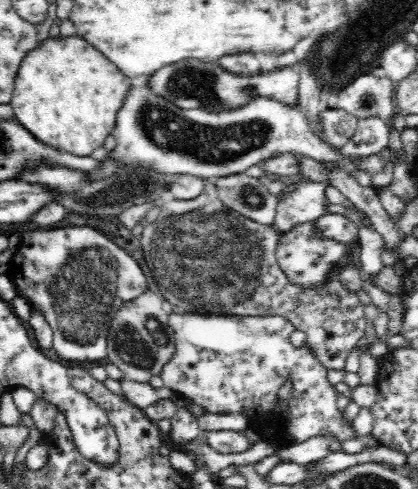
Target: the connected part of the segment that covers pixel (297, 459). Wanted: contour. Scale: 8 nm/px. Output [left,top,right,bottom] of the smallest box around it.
[277,436,336,464]

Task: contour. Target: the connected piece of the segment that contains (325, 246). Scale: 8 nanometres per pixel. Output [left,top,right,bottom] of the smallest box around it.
[275,221,350,289]

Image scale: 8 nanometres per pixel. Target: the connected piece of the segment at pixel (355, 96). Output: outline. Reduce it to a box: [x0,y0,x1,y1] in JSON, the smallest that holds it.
[336,73,396,119]

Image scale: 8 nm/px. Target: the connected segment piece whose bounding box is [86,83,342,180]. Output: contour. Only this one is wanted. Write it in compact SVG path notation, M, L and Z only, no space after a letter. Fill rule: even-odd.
M148 83L138 88L129 84L112 135L116 140L113 155L102 160L98 168L90 169L86 174L88 179L115 175L122 167L146 167L164 174L188 174L213 180L244 173L250 166L284 153L304 155L318 162L338 162L342 158L340 151L328 147L314 134L298 105L288 106L260 96L224 112L188 110L156 96Z

